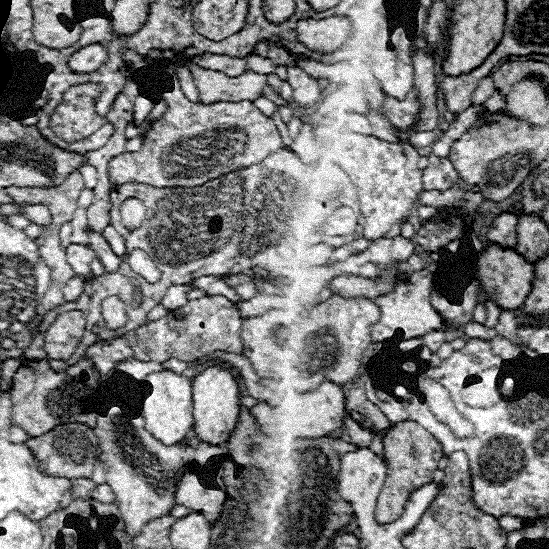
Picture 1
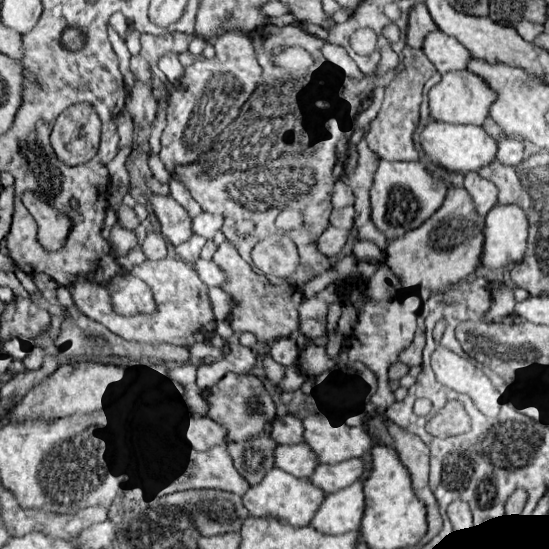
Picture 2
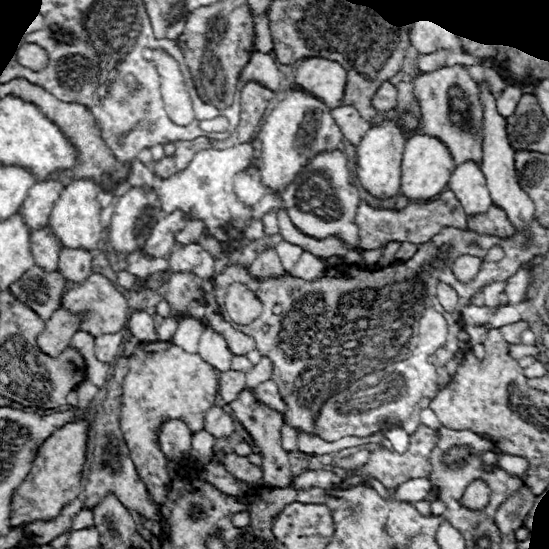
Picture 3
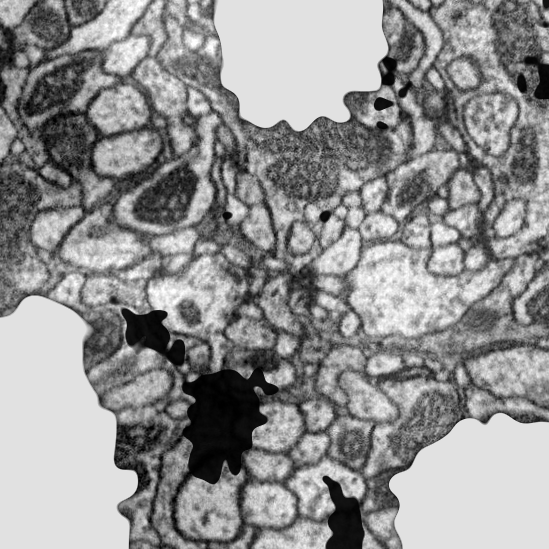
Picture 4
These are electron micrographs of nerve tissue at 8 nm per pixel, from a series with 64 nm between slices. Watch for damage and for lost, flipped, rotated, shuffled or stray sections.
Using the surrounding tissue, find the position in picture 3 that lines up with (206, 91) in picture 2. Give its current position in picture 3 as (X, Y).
(386, 400)

